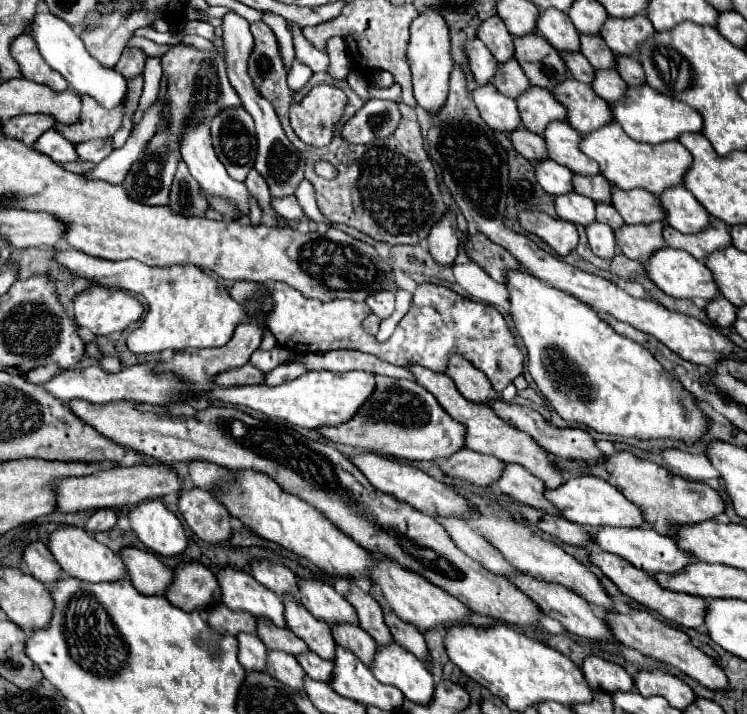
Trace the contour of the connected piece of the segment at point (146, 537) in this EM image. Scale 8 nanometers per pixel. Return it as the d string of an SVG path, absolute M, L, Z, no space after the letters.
M158 499L130 507L126 511L126 517L130 519L130 527L136 537L154 553L174 557L180 555L188 545L180 519Z

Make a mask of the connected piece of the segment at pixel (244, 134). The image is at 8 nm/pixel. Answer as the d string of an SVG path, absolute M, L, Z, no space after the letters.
M242 107L222 109L212 119L212 141L228 175L244 181L256 161L256 133L252 117Z

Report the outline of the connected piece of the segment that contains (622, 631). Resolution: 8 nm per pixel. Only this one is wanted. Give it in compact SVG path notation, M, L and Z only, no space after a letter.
M632 609L630 613L604 611L602 619L610 627L610 631L612 631L612 635L614 635L614 639L618 643L634 647L642 655L650 655L652 659L656 659L660 663L666 663L666 665L672 665L672 667L680 669L682 673L696 679L704 687L712 687L712 689L724 687L724 671L722 671L722 667L716 661L712 661L708 655L704 655L700 649L692 647L690 637L684 631L680 631L676 627L670 627L668 623L652 617L648 611L642 611L642 609Z

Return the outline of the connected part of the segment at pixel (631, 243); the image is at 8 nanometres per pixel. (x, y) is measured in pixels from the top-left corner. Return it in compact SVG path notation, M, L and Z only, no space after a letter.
M660 221L638 223L638 225L622 225L620 229L614 231L616 247L628 259L646 261L650 253L658 251L664 245L662 229L664 229L664 225Z

